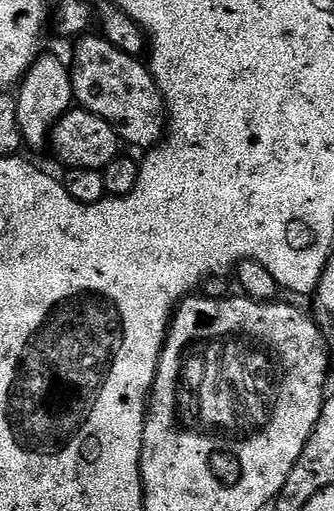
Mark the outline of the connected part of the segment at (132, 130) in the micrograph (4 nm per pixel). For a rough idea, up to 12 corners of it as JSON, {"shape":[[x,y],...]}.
{"shape":[[101,35],[74,49],[74,99],[149,151],[166,101],[149,68]]}

